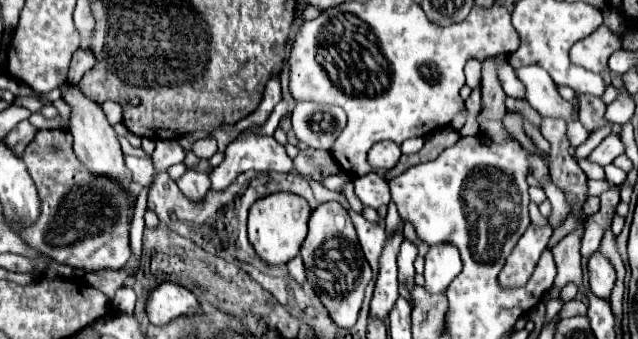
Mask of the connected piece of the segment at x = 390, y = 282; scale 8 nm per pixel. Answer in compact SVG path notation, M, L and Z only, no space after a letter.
M402 230L386 238L386 244L380 254L380 268L378 268L378 278L374 286L374 296L370 302L370 314L386 320L390 314L390 308L394 306L394 300L398 298L398 280L396 280L396 256L400 252L404 236Z

